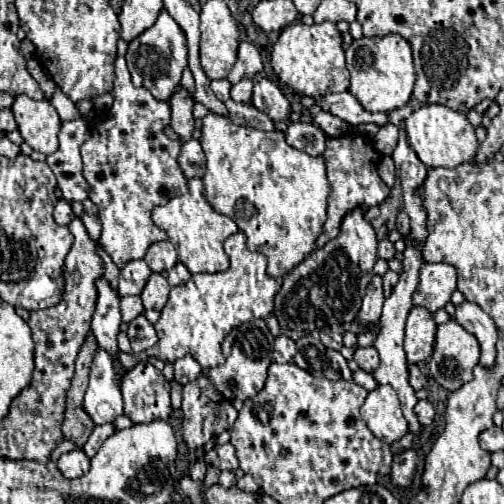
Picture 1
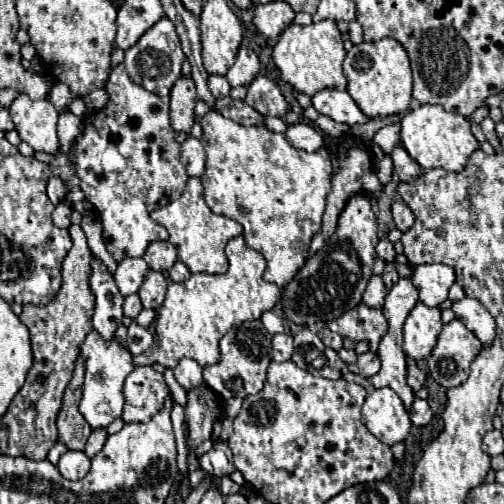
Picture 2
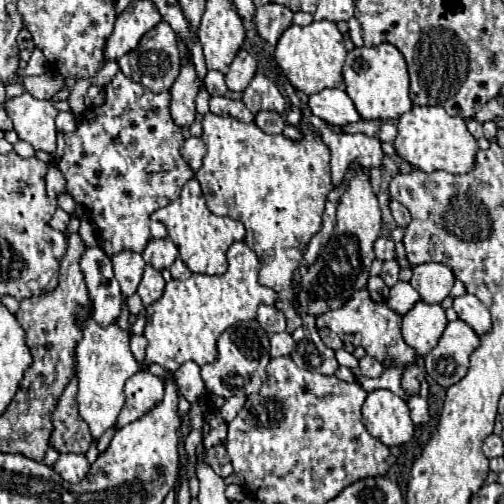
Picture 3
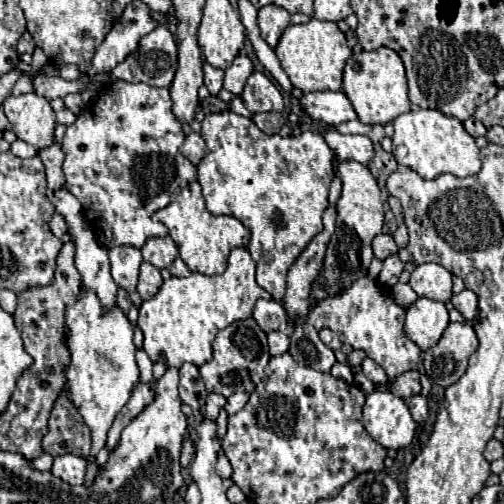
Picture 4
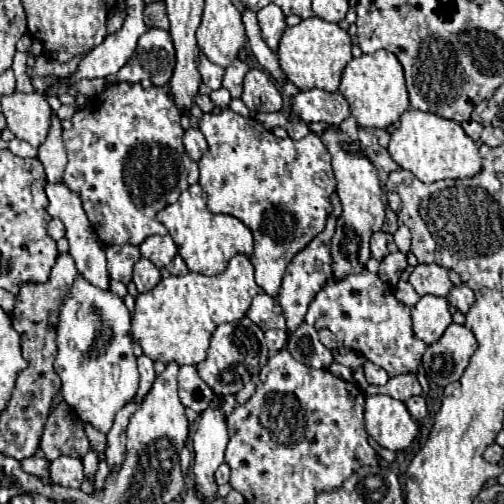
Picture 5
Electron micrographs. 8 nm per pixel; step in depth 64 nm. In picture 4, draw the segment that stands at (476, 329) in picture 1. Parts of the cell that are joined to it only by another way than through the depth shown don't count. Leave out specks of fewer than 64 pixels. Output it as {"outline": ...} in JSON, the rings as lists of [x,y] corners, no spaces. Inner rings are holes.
{"outline":[[[464,290],[460,294],[454,294],[452,296],[452,304],[464,316],[464,320],[468,324],[476,324],[476,318],[478,318],[478,298],[476,298],[474,292]]]}

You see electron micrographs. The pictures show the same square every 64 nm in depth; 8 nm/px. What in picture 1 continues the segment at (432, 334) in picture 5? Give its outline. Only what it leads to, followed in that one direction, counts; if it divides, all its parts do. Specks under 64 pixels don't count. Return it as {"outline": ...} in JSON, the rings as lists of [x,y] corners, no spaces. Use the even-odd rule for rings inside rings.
{"outline":[[[414,306],[406,320],[406,338],[404,338],[404,350],[406,360],[410,364],[426,362],[432,356],[432,346],[436,338],[436,322],[432,320],[432,314],[420,306]]]}

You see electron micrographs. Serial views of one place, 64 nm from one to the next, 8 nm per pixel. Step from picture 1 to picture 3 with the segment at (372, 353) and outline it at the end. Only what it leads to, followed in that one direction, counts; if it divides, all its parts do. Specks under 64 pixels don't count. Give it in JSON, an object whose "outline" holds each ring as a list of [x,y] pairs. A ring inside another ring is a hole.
{"outline":[[[368,354],[364,358],[360,358],[360,372],[362,372],[362,376],[376,378],[376,376],[380,376],[382,370],[384,370],[384,366],[376,358],[372,358]]]}

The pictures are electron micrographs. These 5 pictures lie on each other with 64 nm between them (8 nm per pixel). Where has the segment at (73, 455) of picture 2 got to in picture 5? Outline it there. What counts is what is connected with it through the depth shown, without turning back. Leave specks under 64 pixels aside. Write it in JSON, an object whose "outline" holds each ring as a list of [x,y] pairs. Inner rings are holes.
{"outline":[[[60,456],[50,464],[50,478],[68,488],[80,488],[84,480],[84,468],[80,458]]]}

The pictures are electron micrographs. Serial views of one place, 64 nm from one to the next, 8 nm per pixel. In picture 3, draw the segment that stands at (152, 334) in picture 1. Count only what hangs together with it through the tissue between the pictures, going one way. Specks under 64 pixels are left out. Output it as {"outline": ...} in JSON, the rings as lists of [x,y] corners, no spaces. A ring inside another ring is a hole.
{"outline":[[[130,332],[130,350],[132,350],[134,358],[136,358],[140,364],[142,364],[142,360],[144,360],[144,350],[146,350],[146,346],[148,346],[148,340],[146,340],[144,334],[134,334],[134,332]]]}

